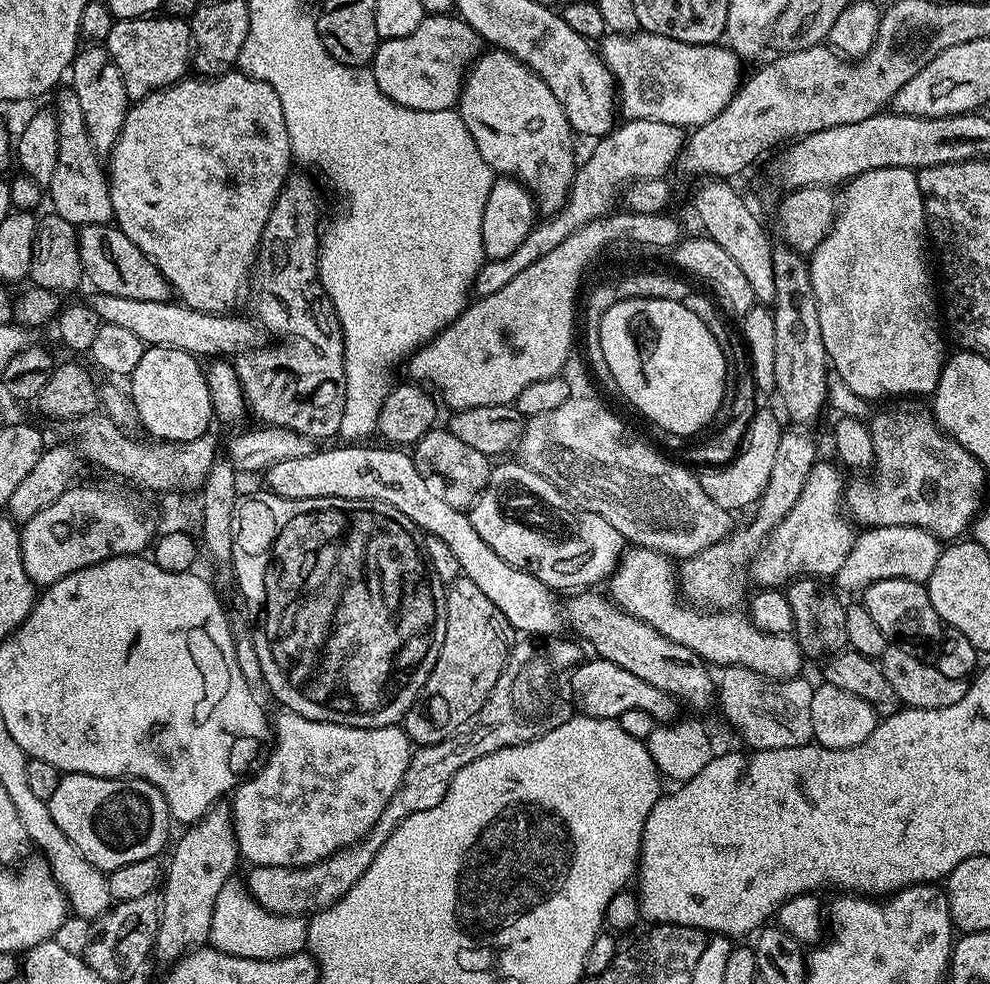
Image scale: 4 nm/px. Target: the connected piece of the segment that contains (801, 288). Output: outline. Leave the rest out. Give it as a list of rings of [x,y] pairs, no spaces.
[[[776,246],[772,249],[774,262],[774,286],[776,299],[772,308],[774,318],[774,380],[775,391],[780,392],[780,400],[793,420],[793,425],[808,426],[820,416],[820,411],[828,404],[828,374],[830,361],[826,346],[822,342],[822,322],[818,322],[818,298],[814,296],[814,286],[810,282],[808,260],[801,253],[787,246]]]

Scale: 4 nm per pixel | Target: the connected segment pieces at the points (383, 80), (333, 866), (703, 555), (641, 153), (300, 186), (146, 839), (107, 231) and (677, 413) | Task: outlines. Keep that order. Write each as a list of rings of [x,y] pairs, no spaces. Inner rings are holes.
[[[428,14],[406,38],[381,40],[371,62],[374,82],[386,98],[410,110],[446,110],[460,99],[464,78],[481,55],[480,35],[455,14]]]
[[[557,634],[543,638],[520,638],[520,641],[517,639],[511,645],[508,660],[504,663],[494,690],[490,690],[482,710],[472,716],[467,727],[442,742],[421,744],[413,751],[406,774],[398,790],[394,790],[394,798],[390,798],[386,810],[378,814],[378,822],[374,822],[372,831],[332,856],[311,864],[309,868],[249,867],[246,887],[252,898],[266,911],[278,916],[304,916],[328,908],[341,900],[346,890],[350,890],[350,886],[354,886],[354,882],[366,874],[378,850],[386,846],[386,838],[390,838],[390,834],[394,834],[394,830],[398,830],[398,826],[402,826],[410,814],[418,814],[418,810],[430,810],[430,806],[438,806],[438,802],[442,802],[454,774],[458,774],[462,766],[470,766],[470,762],[494,750],[536,740],[565,724],[570,718],[569,701],[564,701],[556,693],[556,679],[564,671],[565,675],[581,663],[582,655],[581,645],[575,639],[563,640],[562,637]]]
[[[781,431],[778,446],[778,458],[774,460],[774,471],[770,482],[760,499],[754,505],[756,517],[745,528],[737,527],[722,542],[711,544],[694,556],[681,559],[678,564],[678,580],[688,587],[688,596],[693,605],[701,610],[728,610],[740,600],[739,592],[744,588],[744,579],[749,579],[749,568],[753,558],[765,547],[766,541],[773,535],[779,524],[784,523],[786,514],[798,502],[806,486],[810,470],[818,462],[816,444],[807,436],[807,431]]]
[[[624,120],[619,126],[612,129],[606,136],[595,141],[588,161],[581,163],[576,169],[576,176],[572,180],[572,191],[568,200],[559,212],[555,213],[546,224],[537,223],[532,233],[524,239],[522,246],[514,250],[504,260],[488,260],[478,270],[474,292],[477,297],[498,294],[502,286],[506,286],[526,266],[538,262],[542,254],[554,250],[560,242],[576,232],[585,228],[589,222],[605,217],[617,207],[618,192],[616,188],[625,186],[638,180],[659,180],[667,177],[672,163],[681,159],[686,143],[685,129],[674,126],[670,122],[650,122],[649,120]]]
[[[289,175],[284,181],[284,188],[278,194],[278,198],[272,207],[272,213],[266,226],[264,233],[260,239],[260,251],[256,257],[254,265],[254,284],[256,280],[256,316],[255,319],[262,325],[263,331],[268,332],[272,336],[276,336],[276,340],[280,344],[276,344],[273,348],[257,347],[255,350],[249,350],[235,361],[234,367],[236,373],[240,376],[240,385],[244,391],[244,398],[247,407],[257,416],[259,423],[264,426],[274,428],[288,428],[291,432],[297,432],[300,436],[307,436],[313,442],[326,442],[330,436],[336,436],[342,426],[342,414],[346,406],[346,370],[344,369],[344,335],[340,329],[340,319],[336,317],[336,311],[332,308],[332,301],[324,293],[324,288],[320,284],[320,266],[318,263],[318,232],[316,236],[316,192],[312,189],[311,184],[304,176]]]
[[[70,772],[61,775],[54,798],[47,800],[50,818],[58,822],[58,830],[82,850],[82,858],[98,866],[106,874],[130,862],[159,857],[168,840],[168,803],[154,786],[132,776],[91,776]]]
[[[115,223],[86,224],[78,232],[78,250],[84,267],[84,280],[93,284],[96,292],[118,294],[122,298],[138,298],[142,302],[162,302],[168,300],[170,289],[166,278],[154,266],[121,228]]]
[[[630,298],[619,300],[602,316],[601,344],[603,357],[618,382],[619,395],[625,397],[649,420],[672,436],[692,436],[700,432],[723,409],[728,362],[719,349],[714,334],[679,299]]]

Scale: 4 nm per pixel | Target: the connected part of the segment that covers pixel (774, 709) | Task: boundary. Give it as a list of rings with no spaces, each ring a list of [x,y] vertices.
[[[728,666],[718,676],[718,706],[724,710],[728,724],[745,740],[752,750],[765,748],[800,748],[803,744],[813,743],[812,723],[810,722],[810,698],[814,687],[813,681],[797,678],[794,680],[771,680],[762,674],[754,674],[754,670],[746,670],[742,666]]]

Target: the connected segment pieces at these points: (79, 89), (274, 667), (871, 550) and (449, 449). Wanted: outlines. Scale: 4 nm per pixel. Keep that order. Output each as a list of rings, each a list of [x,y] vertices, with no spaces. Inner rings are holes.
[[[84,47],[77,51],[76,59],[70,65],[70,86],[74,94],[78,94],[78,102],[82,102],[82,118],[86,118],[86,134],[90,134],[90,142],[96,155],[104,158],[116,145],[130,101],[126,94],[126,86],[122,86],[122,74],[118,74],[118,66],[114,66],[114,62],[109,58],[107,47]]]
[[[261,490],[249,496],[241,495],[234,506],[232,523],[232,558],[230,567],[236,575],[240,596],[252,615],[250,635],[258,650],[258,662],[274,699],[281,709],[310,718],[314,722],[330,722],[355,728],[381,728],[399,725],[410,706],[424,689],[426,678],[442,650],[446,638],[446,586],[434,574],[424,550],[425,537],[402,510],[394,510],[386,502],[351,500],[350,498],[298,498],[287,500],[273,492]]]
[[[882,526],[861,531],[846,562],[836,571],[834,584],[841,593],[863,593],[876,582],[890,578],[906,578],[927,585],[942,551],[942,542],[934,534],[918,526]]]
[[[436,426],[429,430],[411,449],[410,455],[414,466],[418,466],[418,474],[422,474],[422,479],[426,481],[426,486],[442,502],[449,506],[461,510],[471,509],[476,500],[482,494],[482,490],[487,488],[490,474],[494,471],[493,461],[482,450],[474,450],[474,446],[466,446],[466,442],[461,442],[459,438],[454,438],[454,434],[448,432],[447,427]]]

